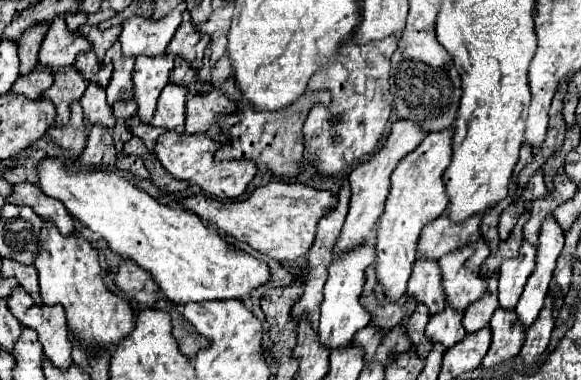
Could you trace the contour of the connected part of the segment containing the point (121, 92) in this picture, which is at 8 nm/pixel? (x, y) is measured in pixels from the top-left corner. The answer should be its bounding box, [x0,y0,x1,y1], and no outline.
[107,57,135,105]

